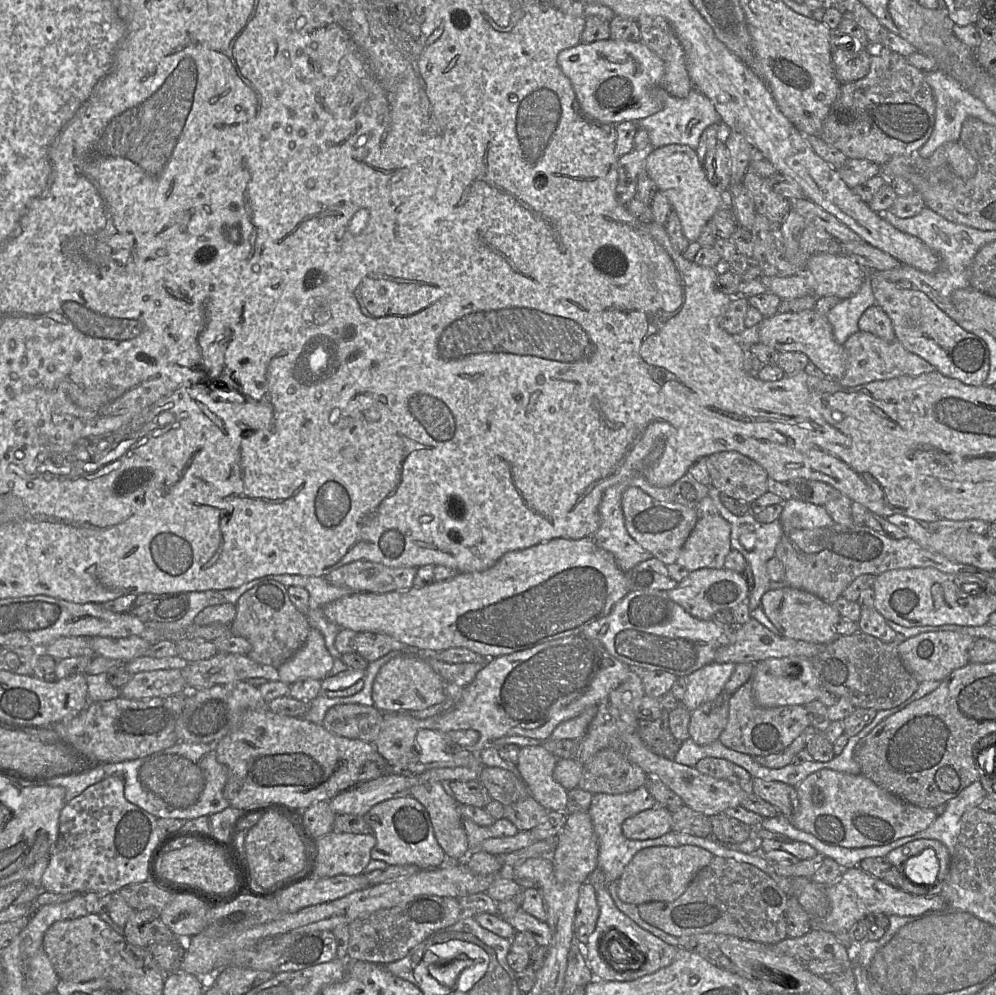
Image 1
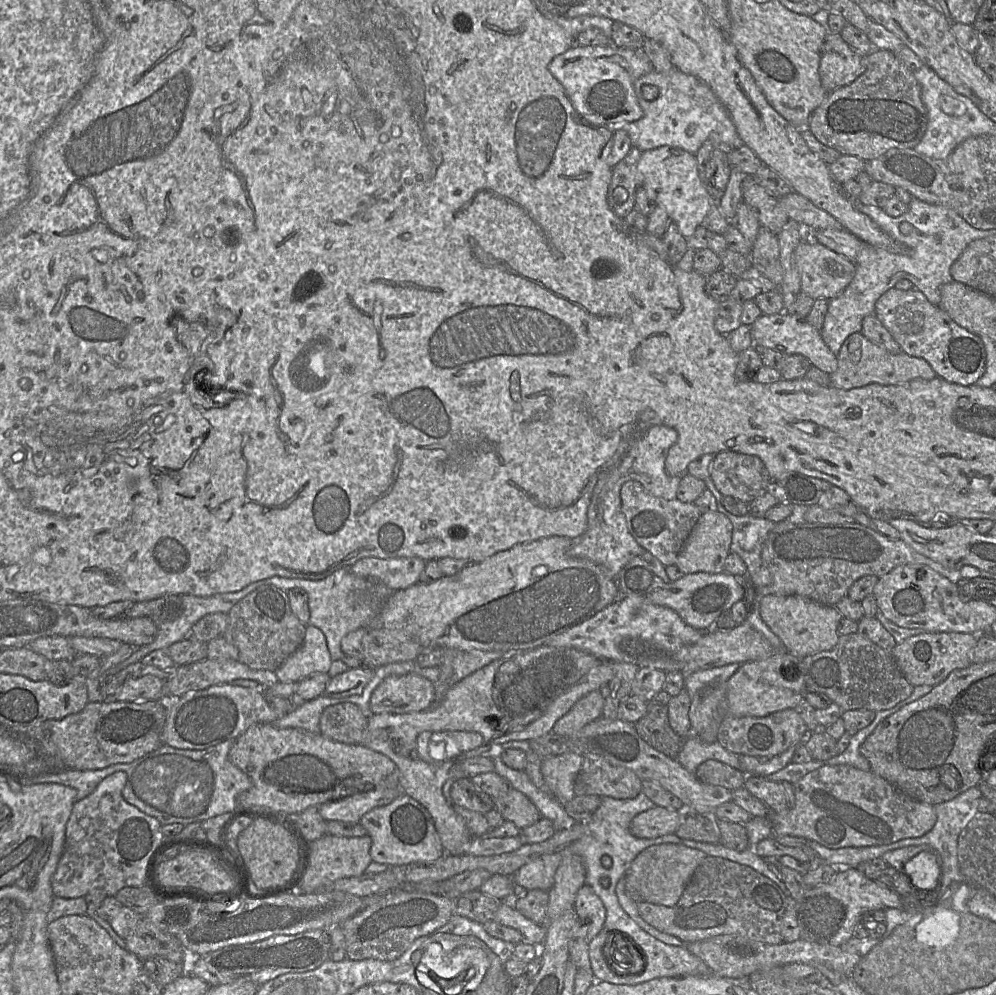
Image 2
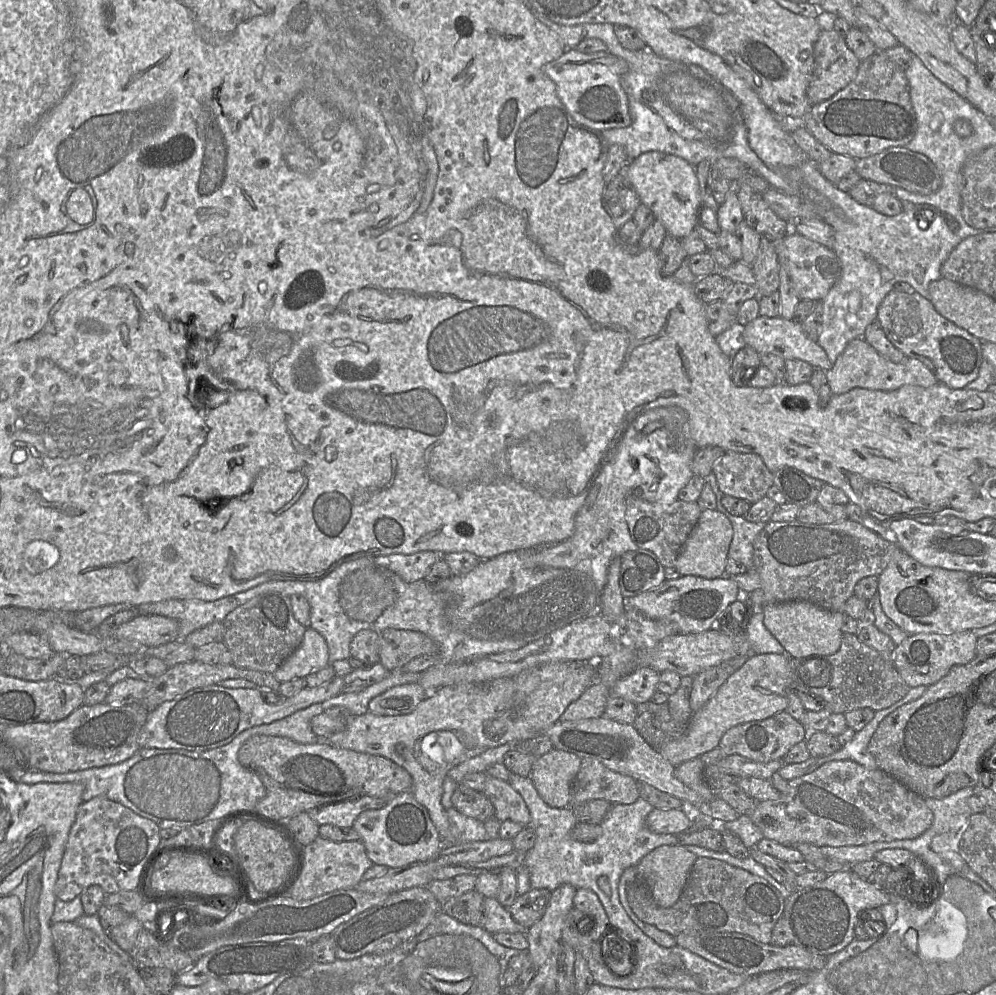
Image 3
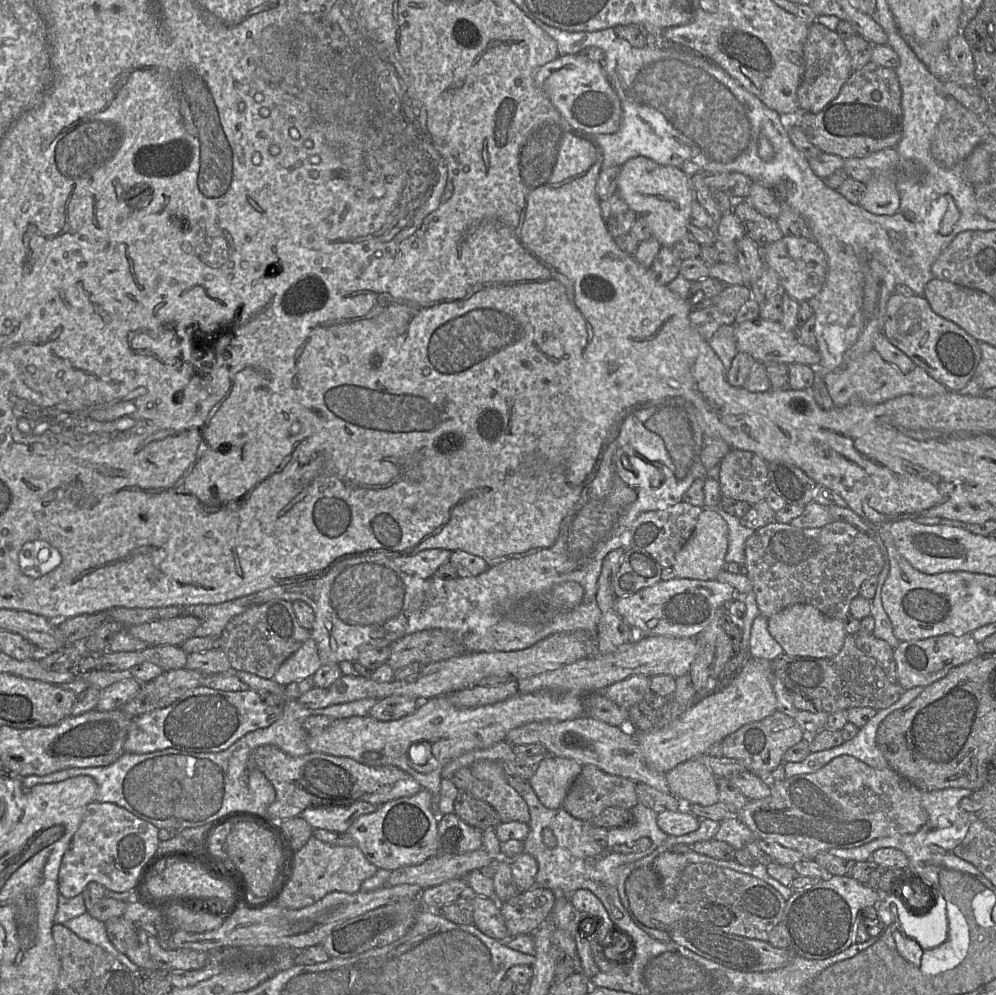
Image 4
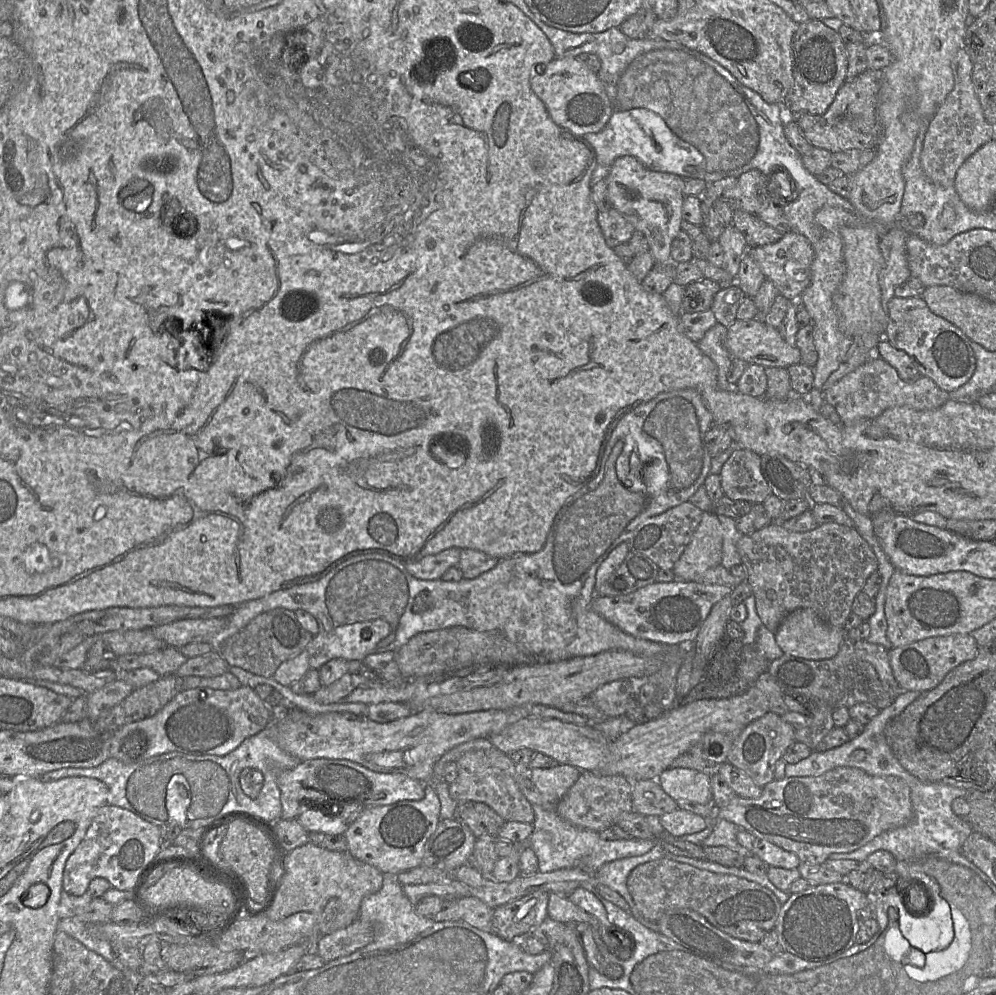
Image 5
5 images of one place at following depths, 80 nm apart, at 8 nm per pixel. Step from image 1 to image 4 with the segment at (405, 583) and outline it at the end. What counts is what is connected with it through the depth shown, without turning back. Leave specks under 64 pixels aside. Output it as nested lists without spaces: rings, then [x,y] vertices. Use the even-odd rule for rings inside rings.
[[[444,549],[422,550],[411,556],[391,558],[395,565],[410,576],[427,579],[433,576],[442,564],[449,562],[451,551]]]

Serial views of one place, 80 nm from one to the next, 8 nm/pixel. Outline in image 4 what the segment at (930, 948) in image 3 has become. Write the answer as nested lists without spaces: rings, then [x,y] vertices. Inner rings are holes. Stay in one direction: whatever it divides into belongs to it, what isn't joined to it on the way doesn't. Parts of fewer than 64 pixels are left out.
[[[946,903],[948,938],[938,947],[923,950],[920,971],[925,975],[937,975],[952,969],[963,961],[969,947],[969,927],[953,903]]]

